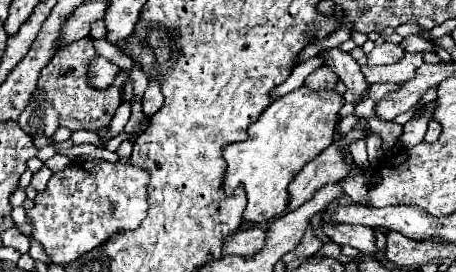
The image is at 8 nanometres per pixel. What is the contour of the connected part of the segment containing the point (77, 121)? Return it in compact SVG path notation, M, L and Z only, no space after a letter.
M84 37L84 39L70 43L70 47L60 49L52 57L52 61L42 69L40 79L38 79L38 87L34 91L36 101L52 105L60 115L60 125L68 127L70 131L78 131L78 129L100 131L100 129L108 127L114 111L122 103L122 87L126 81L126 71L120 69L116 73L114 81L106 89L94 89L90 85L90 75L88 75L90 61L94 57L96 57L96 49L94 49L92 37Z

